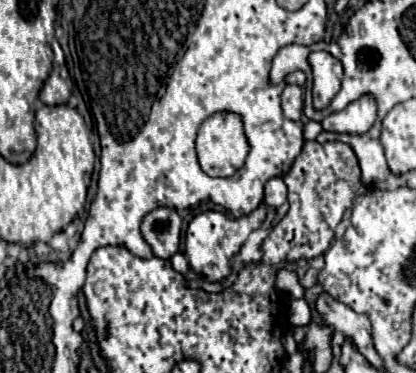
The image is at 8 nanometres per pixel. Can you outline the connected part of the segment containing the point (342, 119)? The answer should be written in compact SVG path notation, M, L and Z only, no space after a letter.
M372 96L348 104L342 112L324 118L324 130L340 130L342 134L364 134L376 122L376 102Z

